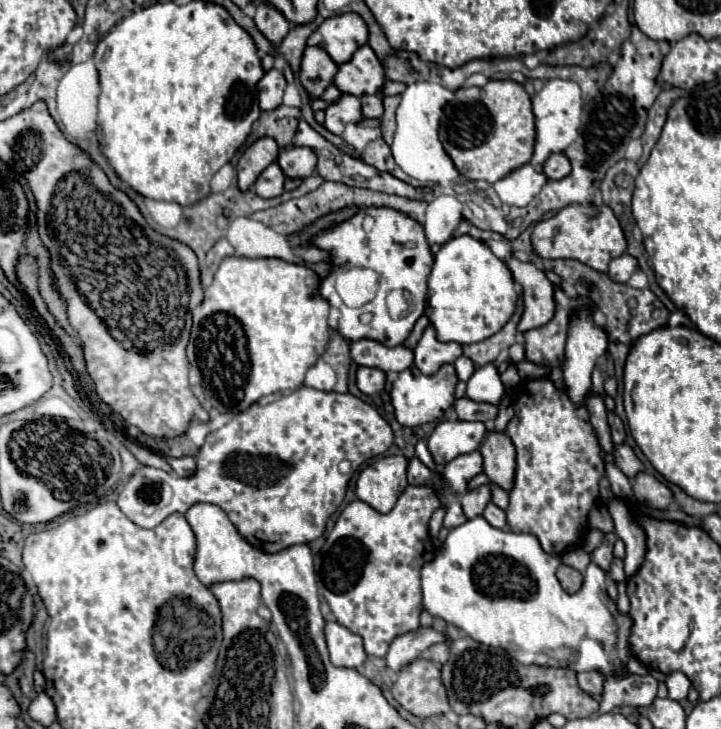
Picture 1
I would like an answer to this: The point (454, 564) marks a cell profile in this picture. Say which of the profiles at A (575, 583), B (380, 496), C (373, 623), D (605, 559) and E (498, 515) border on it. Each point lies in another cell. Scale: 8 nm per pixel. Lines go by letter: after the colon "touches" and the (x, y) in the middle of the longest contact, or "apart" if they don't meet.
A: touches (560, 584)
B: apart
C: touches (419, 579)
D: touches (601, 569)
E: touches (492, 524)

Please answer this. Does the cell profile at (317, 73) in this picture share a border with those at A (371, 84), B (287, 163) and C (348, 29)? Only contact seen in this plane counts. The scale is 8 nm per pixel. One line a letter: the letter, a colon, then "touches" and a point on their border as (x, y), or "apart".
A: touches (335, 75)
B: apart
C: touches (325, 52)

